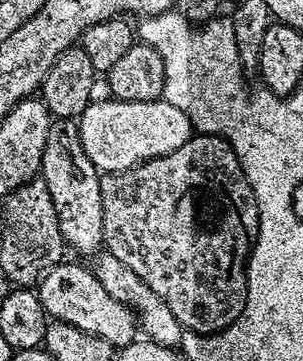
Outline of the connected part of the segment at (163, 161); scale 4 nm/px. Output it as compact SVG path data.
M194 134L175 153L160 155L154 159L148 159L145 163L138 163L130 171L114 171L101 175L101 192L103 193L103 244L108 254L119 257L127 269L132 269L149 288L151 293L159 293L175 313L175 317L187 331L194 331L200 335L215 335L219 331L226 331L233 326L233 322L243 313L245 298L248 295L248 273L246 263L249 260L250 251L253 248L254 239L257 236L257 206L255 205L255 193L245 176L242 160L237 158L231 144L222 139L220 135Z

